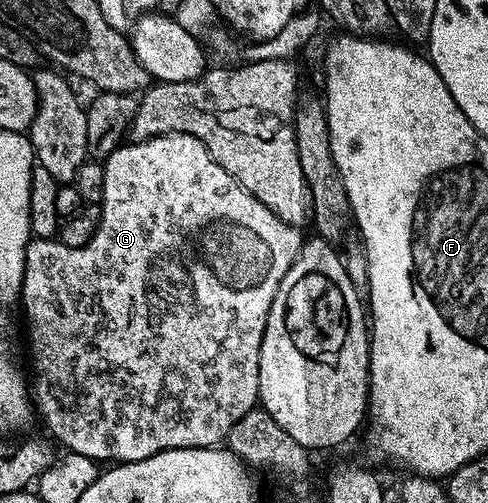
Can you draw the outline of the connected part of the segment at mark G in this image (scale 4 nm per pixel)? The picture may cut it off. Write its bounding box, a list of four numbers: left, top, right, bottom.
[20,131,304,463]

